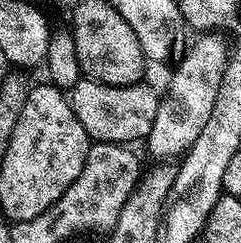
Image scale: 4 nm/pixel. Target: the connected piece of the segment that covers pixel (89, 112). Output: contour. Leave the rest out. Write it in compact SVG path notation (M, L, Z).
M81 78L69 89L68 99L80 126L84 126L91 141L99 144L129 145L134 142L130 140L145 141L146 135L152 130L152 122L156 122L160 96L148 84L143 82L128 86L112 86Z

